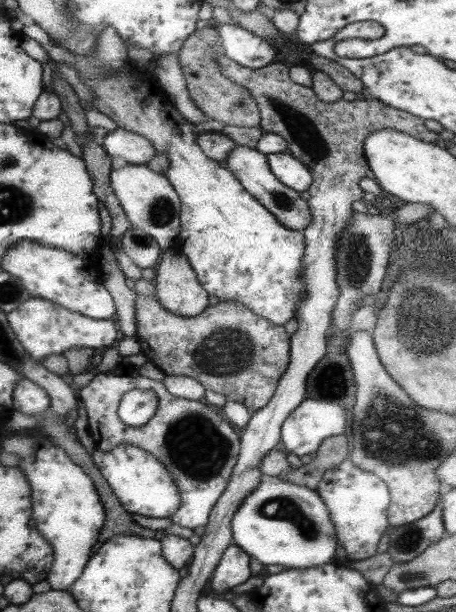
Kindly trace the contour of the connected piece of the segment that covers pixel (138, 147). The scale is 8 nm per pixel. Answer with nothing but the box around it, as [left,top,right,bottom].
[101,129,156,165]

